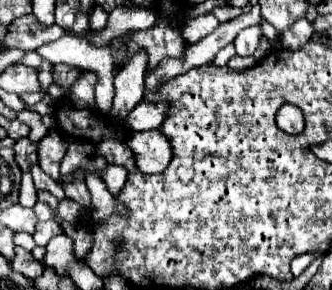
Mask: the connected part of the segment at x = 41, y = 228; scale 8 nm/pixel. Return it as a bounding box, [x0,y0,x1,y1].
[34,221,62,245]

